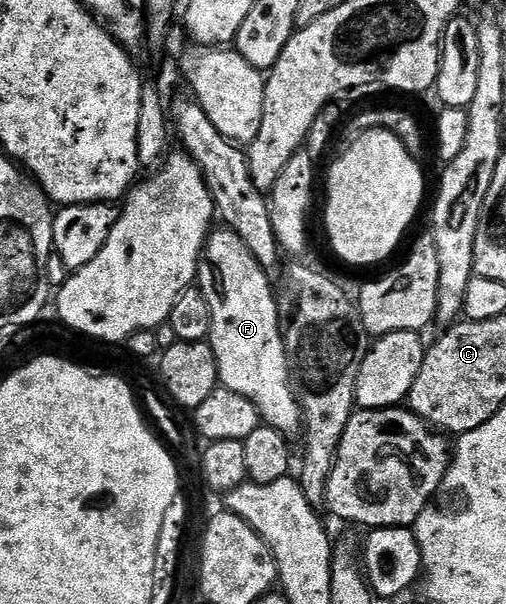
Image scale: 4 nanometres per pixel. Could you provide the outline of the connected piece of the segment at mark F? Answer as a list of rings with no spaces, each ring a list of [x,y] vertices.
[[[223,227],[212,232],[206,243],[203,245],[203,253],[199,256],[199,276],[197,278],[197,287],[205,295],[205,300],[209,303],[209,311],[211,312],[211,335],[209,344],[213,355],[217,359],[217,367],[219,368],[219,385],[229,391],[237,391],[237,395],[245,395],[245,399],[249,399],[257,407],[260,418],[266,424],[279,429],[282,433],[295,435],[300,432],[301,426],[304,424],[303,410],[299,407],[299,399],[293,388],[291,379],[291,364],[287,361],[287,352],[285,351],[285,343],[283,342],[283,330],[279,323],[279,302],[277,300],[276,290],[271,290],[272,278],[263,270],[261,263],[257,263],[257,259],[253,259],[253,251],[249,251],[249,247],[245,247],[245,243],[238,235],[232,233],[230,229]]]

